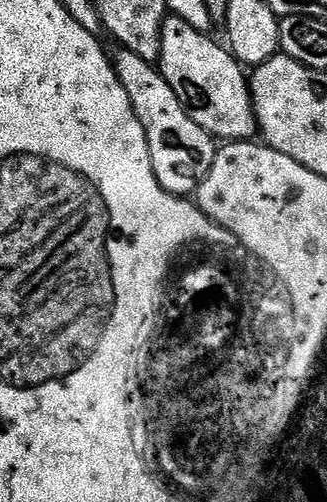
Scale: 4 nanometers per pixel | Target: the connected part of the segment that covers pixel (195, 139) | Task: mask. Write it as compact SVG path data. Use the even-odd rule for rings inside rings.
M119 48L117 52L118 54L113 54L112 64L124 91L128 91L140 123L146 128L148 151L156 179L169 193L197 194L214 162L215 138L204 131L196 119L192 119L189 109L180 103L176 91L168 87L162 74L151 62L140 59L140 55L132 55L132 51L127 49Z

